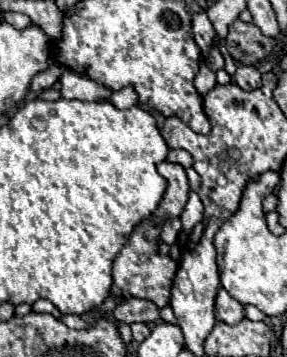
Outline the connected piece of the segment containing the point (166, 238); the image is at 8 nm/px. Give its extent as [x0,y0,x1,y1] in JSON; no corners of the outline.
[160,218,182,244]

